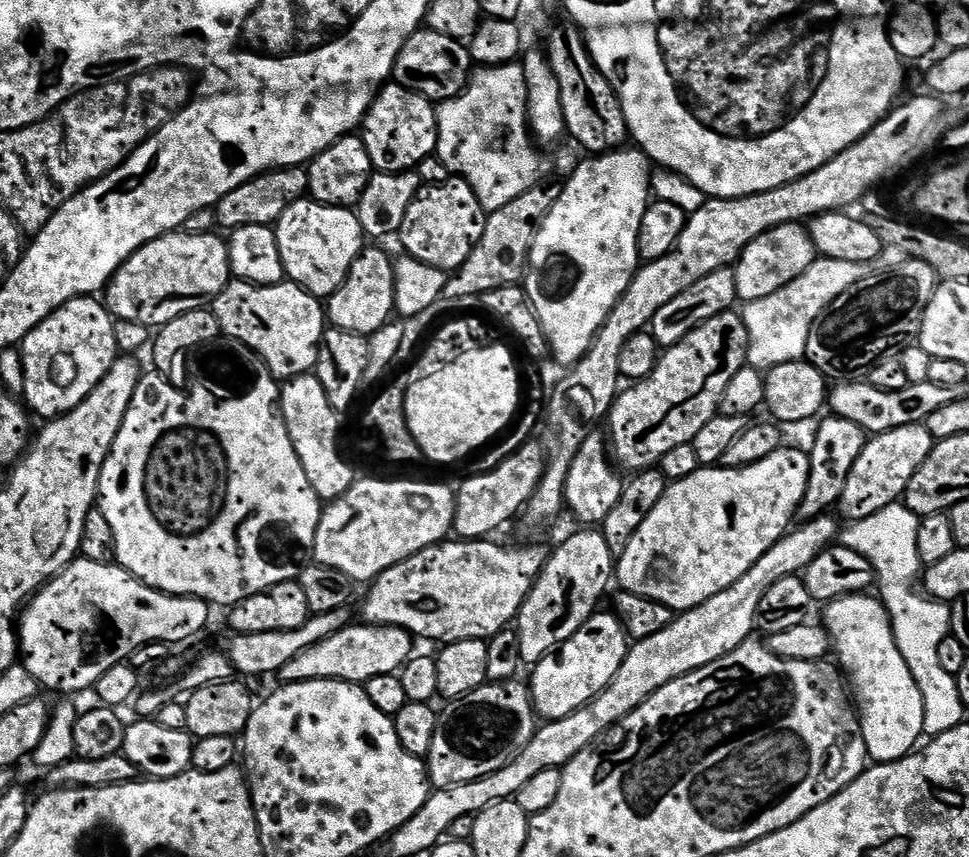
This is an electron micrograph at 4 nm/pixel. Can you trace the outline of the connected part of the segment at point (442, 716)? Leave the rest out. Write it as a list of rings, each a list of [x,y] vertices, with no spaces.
[[[513,678],[485,682],[478,690],[443,705],[444,712],[442,708],[436,721],[434,742],[430,742],[426,757],[433,789],[486,778],[486,774],[494,774],[494,770],[502,770],[502,766],[514,762],[514,758],[530,746],[538,727],[538,717],[529,685],[522,681]]]

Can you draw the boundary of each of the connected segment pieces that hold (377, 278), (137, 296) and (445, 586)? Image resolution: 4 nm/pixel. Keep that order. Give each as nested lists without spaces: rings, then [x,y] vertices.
[[[368,246],[358,254],[354,266],[350,266],[346,282],[342,282],[340,289],[327,297],[326,320],[333,328],[372,338],[394,316],[395,307],[393,257],[388,257],[380,246]]]
[[[177,230],[168,233],[167,236],[159,236],[157,240],[151,240],[142,245],[119,270],[112,275],[112,279],[106,285],[108,300],[106,307],[116,320],[129,320],[144,324],[148,329],[178,318],[178,314],[186,314],[195,308],[205,307],[207,298],[214,298],[233,279],[228,246],[225,237],[207,236],[204,232],[188,232],[189,230]]]
[[[449,538],[390,566],[390,570],[371,581],[372,589],[364,600],[363,623],[404,628],[413,637],[437,640],[440,646],[463,640],[491,640],[515,621],[550,555],[547,547],[503,548],[494,541]]]

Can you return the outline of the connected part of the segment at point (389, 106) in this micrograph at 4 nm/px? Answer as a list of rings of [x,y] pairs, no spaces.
[[[389,82],[379,89],[364,116],[362,135],[373,169],[378,172],[411,172],[436,151],[437,105],[422,94]]]

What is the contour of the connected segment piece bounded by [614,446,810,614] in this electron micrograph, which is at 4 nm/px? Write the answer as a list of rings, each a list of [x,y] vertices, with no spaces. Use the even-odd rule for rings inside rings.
[[[791,446],[779,448],[777,452],[770,454],[770,458],[762,458],[762,462],[754,462],[750,466],[742,466],[741,468],[701,466],[697,472],[690,474],[690,478],[671,481],[666,494],[662,494],[658,506],[654,506],[654,510],[650,510],[646,522],[642,522],[642,526],[638,526],[634,538],[630,538],[630,546],[626,546],[624,553],[618,557],[614,576],[618,584],[620,580],[621,585],[619,587],[623,591],[633,592],[635,596],[645,596],[654,602],[662,602],[676,614],[690,610],[694,606],[702,606],[702,602],[714,598],[714,594],[722,594],[722,590],[734,586],[734,582],[738,582],[738,578],[742,578],[742,574],[746,574],[746,570],[750,570],[756,565],[758,558],[762,558],[762,554],[766,554],[766,550],[770,550],[776,545],[793,527],[792,519],[794,521],[797,519],[800,503],[806,494],[806,482],[810,482],[808,452],[805,449],[791,448]]]

